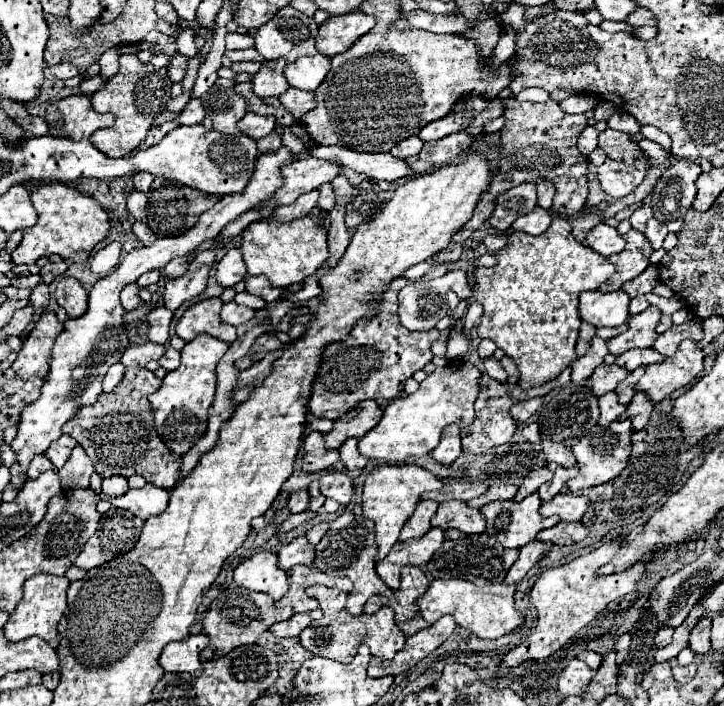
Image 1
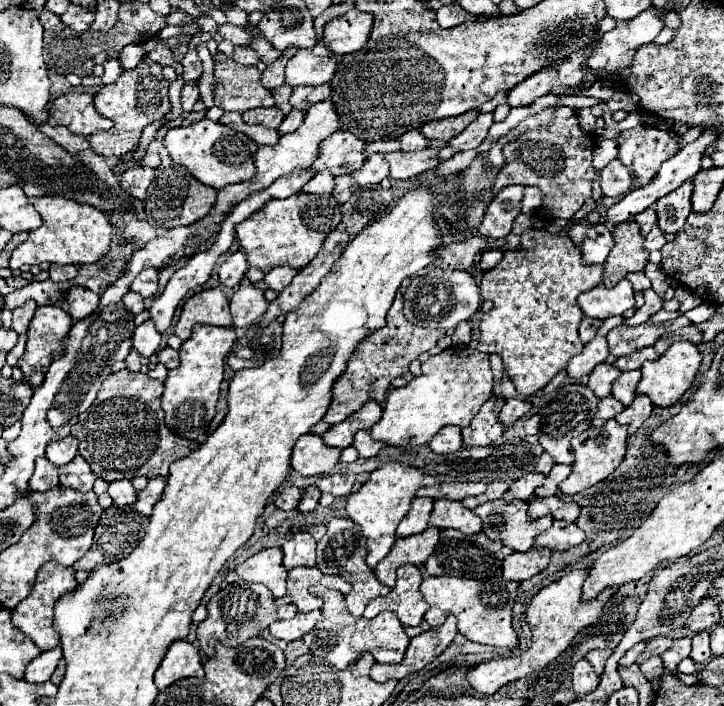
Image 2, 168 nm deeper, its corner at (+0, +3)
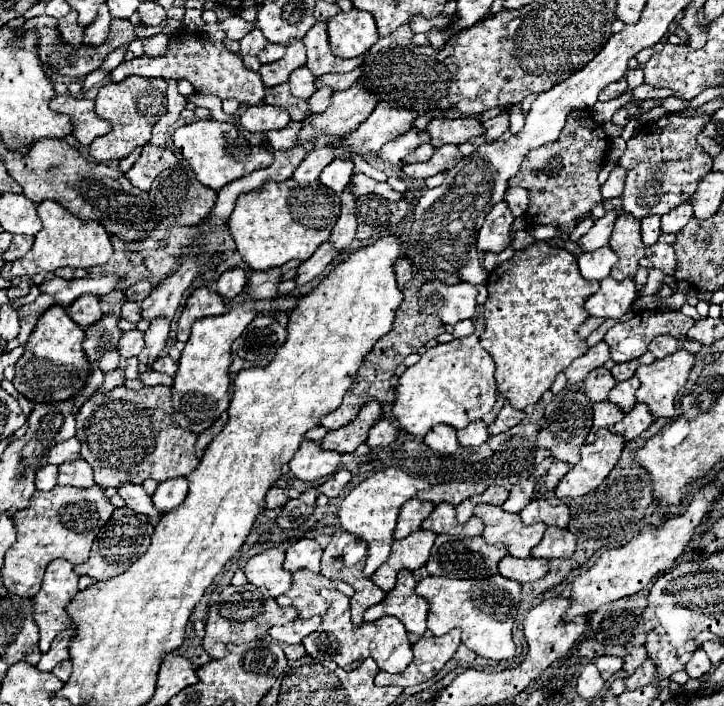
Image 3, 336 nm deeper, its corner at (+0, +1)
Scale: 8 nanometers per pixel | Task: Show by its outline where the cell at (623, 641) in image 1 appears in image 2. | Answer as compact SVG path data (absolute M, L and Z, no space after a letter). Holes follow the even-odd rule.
M639 642L639 644L635 644L631 650L627 650L625 652L625 656L619 660L619 666L631 666L635 660L637 660L637 656L641 654L645 650L645 642Z

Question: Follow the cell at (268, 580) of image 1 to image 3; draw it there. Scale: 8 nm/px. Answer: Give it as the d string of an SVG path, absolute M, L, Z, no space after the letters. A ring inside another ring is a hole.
M271 548L253 556L245 566L249 584L267 588L273 598L287 592L291 588L291 572L283 568L283 558L285 552L279 548Z

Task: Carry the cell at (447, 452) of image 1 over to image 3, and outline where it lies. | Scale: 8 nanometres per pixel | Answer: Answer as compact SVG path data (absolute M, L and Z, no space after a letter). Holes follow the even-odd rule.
M437 424L437 428L425 434L425 444L441 454L453 454L459 448L455 428L449 428L449 424Z

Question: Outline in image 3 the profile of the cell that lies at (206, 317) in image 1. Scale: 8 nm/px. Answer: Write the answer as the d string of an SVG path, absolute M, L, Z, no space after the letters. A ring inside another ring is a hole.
M203 286L203 288L193 290L193 294L187 298L187 304L177 322L177 340L187 342L189 334L191 334L191 324L195 320L205 318L205 316L217 316L225 310L227 310L227 306L225 306L223 298L217 292L213 292L211 288Z

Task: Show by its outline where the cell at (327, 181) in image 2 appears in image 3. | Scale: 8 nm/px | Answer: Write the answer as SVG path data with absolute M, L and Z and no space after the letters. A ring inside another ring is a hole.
M333 160L323 172L321 172L321 182L335 190L335 192L341 192L349 180L351 180L351 174L353 174L353 162L351 160Z

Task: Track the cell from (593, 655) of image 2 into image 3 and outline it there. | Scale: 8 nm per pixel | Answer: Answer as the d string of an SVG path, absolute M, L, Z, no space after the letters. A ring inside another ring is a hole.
M597 656L597 658L593 658L593 664L599 668L603 680L609 680L611 676L615 676L615 674L623 668L623 658L615 658L615 656Z

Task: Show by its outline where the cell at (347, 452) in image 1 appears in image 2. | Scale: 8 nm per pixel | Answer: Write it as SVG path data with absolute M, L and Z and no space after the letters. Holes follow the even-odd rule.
M361 430L361 432L355 434L355 442L353 442L353 446L357 448L359 458L371 458L371 456L375 456L375 454L383 448L383 444L377 442L377 440L373 440L373 438L369 436L367 430Z

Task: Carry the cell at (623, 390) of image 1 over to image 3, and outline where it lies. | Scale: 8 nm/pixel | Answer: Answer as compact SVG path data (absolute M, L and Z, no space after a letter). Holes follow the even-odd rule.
M633 376L629 380L617 382L609 392L609 402L617 404L623 412L629 412L635 406L635 392L639 388L639 380Z

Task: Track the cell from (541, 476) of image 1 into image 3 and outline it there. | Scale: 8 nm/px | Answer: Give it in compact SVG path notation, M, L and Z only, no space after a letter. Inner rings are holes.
M521 480L519 484L515 484L509 492L507 502L501 506L505 512L521 512L529 500L533 498L533 490L535 490L537 482L535 480Z

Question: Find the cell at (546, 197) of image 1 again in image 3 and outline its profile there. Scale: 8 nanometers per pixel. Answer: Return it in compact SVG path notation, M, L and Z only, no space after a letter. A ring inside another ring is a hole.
M511 186L509 190L507 190L507 194L505 194L505 202L507 202L507 206L511 208L511 212L513 212L513 216L523 216L525 212L527 212L527 198L529 194L523 190L523 188L517 188L517 186Z

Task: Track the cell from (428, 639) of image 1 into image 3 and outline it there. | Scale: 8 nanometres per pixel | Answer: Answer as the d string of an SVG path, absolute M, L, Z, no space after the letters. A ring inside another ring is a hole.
M451 630L439 638L429 636L421 638L417 644L413 644L413 662L407 666L401 674L385 674L379 672L375 678L377 686L415 686L421 682L431 680L457 652L461 644L461 630Z

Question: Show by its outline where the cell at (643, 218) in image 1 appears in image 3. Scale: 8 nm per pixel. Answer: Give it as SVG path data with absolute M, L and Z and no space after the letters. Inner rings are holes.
M647 216L641 220L641 236L643 236L643 244L645 246L653 246L661 234L659 228L659 216Z

